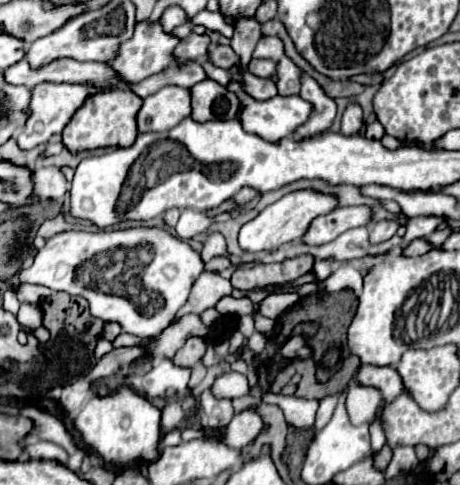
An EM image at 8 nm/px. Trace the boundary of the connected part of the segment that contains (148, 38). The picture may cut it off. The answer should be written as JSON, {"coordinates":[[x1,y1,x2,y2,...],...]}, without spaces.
{"coordinates":[[143,20,143,22,135,24,133,36,127,42,119,44,119,54,115,54,115,58,107,66,117,74,119,82,135,84,135,82,141,82,143,78,153,76,153,74,165,70,167,66,171,66,175,62,175,58,171,58,171,54,175,52,175,46,179,42,181,40,175,34,165,32,163,26,159,26,159,20,157,22]]}

